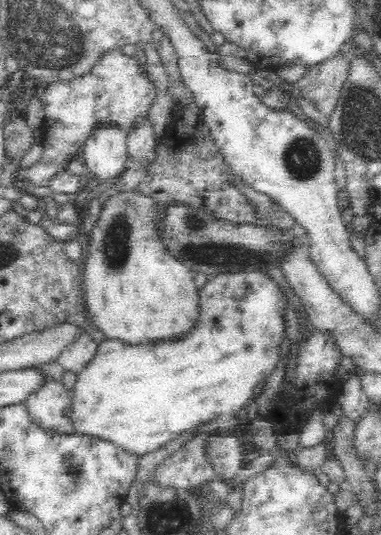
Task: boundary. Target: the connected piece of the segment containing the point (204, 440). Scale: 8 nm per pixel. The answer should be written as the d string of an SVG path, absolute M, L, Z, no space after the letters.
M229 431L227 433L214 432L205 434L205 432L201 432L201 434L197 434L195 438L193 437L191 441L188 441L156 466L155 483L163 485L163 487L171 486L191 490L199 486L202 482L210 482L218 479L218 475L214 471L214 466L209 461L207 448L209 448L209 445L212 444L216 436L221 436L221 434L229 434Z

